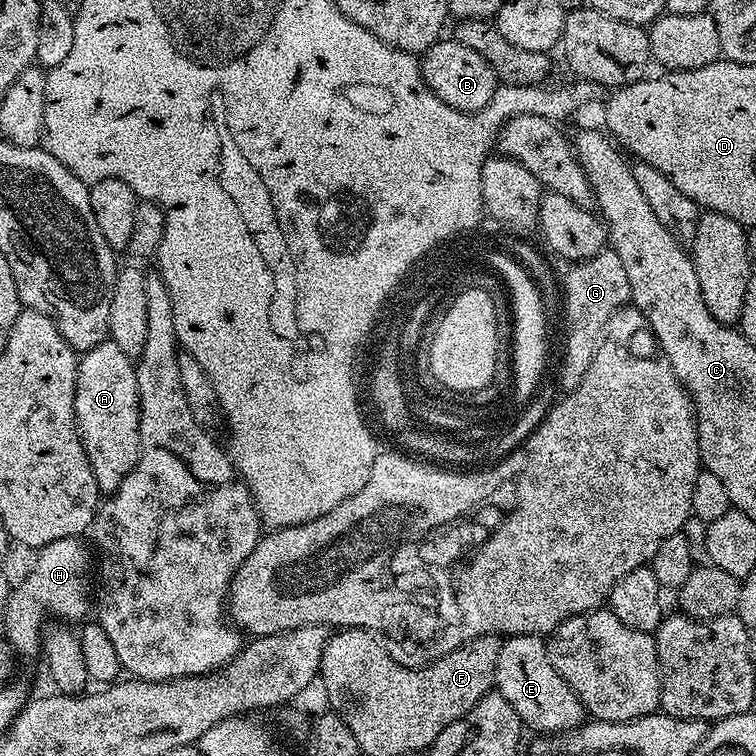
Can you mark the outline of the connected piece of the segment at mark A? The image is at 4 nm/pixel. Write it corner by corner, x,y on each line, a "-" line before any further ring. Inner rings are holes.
110,338
79,357
74,414
94,470
94,482
98,482
101,493
116,492
140,457
140,395
133,357
122,354

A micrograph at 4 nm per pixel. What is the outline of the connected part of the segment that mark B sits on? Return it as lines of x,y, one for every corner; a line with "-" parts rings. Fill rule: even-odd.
455,38
437,40
422,53
419,61
426,86
430,86
430,90
434,90
434,94
438,94
446,106
454,106
454,110
480,112
496,97
498,81
494,70
490,70
490,62
486,62
482,54
470,50
470,46
462,46
462,42

